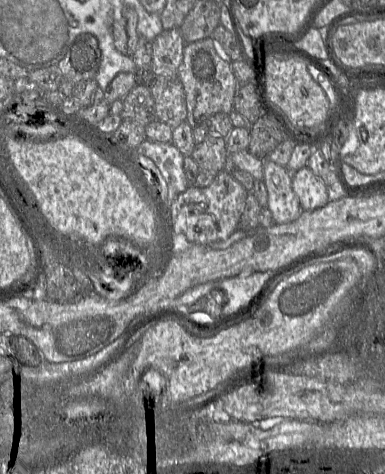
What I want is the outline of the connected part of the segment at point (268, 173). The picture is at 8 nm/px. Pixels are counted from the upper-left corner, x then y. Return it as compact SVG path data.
M269 158L263 160L263 181L268 192L265 208L274 224L285 224L296 220L302 213L299 200L293 190L293 173Z

